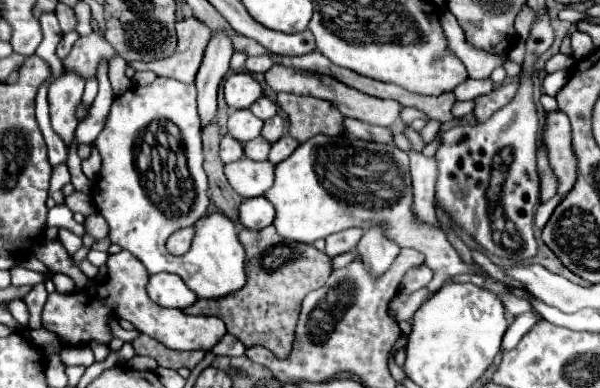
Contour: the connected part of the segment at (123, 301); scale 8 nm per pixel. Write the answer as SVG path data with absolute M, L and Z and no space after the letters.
M120 251L110 255L106 281L90 285L86 289L74 293L61 294L57 291L48 295L42 311L42 327L58 335L66 347L84 347L92 341L108 345L112 341L110 319L126 319L134 323L140 333L146 333L160 341L162 345L178 351L194 351L194 349L212 349L224 335L224 321L218 317L192 317L182 313L180 309L164 309L156 305L148 293L146 283L150 275L146 267L128 251Z

